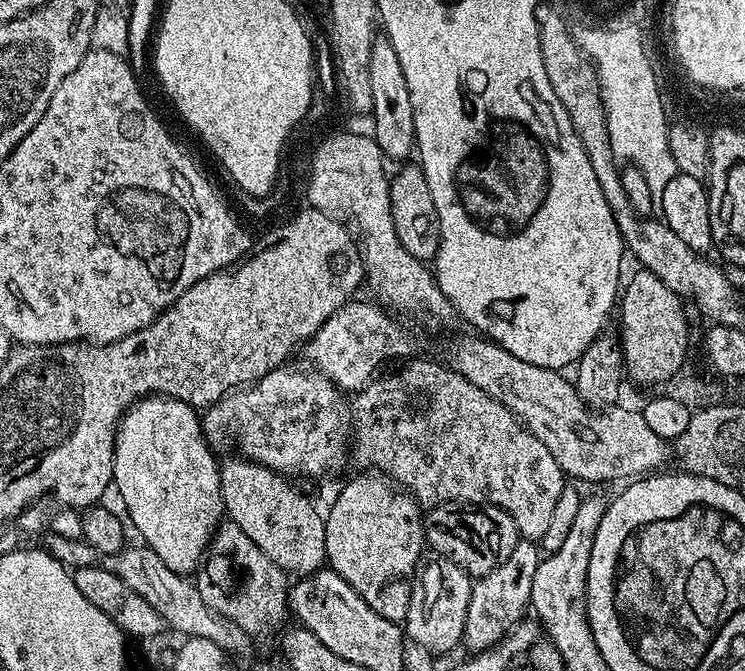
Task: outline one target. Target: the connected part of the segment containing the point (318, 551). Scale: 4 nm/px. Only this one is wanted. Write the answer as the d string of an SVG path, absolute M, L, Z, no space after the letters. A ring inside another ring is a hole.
M247 458L240 460L223 461L220 464L220 489L224 499L224 511L227 519L233 524L242 526L250 537L250 542L270 558L286 574L293 574L297 577L308 576L312 572L318 572L326 564L326 530L324 529L324 516L316 513L312 500L303 496L290 481L287 475L281 474L266 465L257 464Z

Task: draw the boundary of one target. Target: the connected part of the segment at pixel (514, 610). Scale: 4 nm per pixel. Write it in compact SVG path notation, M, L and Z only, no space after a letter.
M522 538L516 543L514 550L510 550L510 558L506 558L506 562L473 583L462 641L463 647L469 648L469 653L486 652L489 648L497 647L508 635L512 625L520 623L532 603L534 570L538 570L541 559L541 549L533 541Z

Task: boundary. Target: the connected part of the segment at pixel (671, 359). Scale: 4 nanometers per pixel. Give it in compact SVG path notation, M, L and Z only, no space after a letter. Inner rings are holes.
M636 270L629 280L627 277L618 300L618 316L620 312L618 339L620 351L624 353L624 371L629 381L632 379L663 382L685 367L687 360L684 359L688 356L688 316L684 313L684 304L685 301L653 272Z

